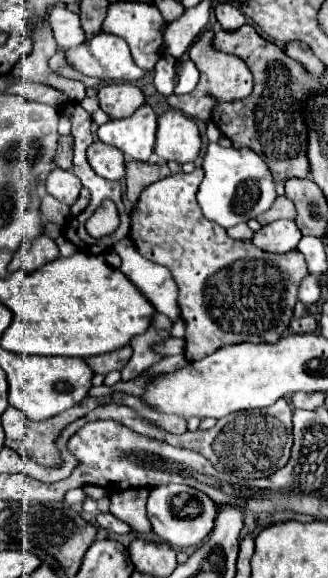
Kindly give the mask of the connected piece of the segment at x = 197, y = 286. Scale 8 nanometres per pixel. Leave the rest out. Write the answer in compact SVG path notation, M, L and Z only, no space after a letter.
M196 168L192 174L174 174L160 182L154 182L146 192L142 192L136 210L130 220L130 238L136 242L138 252L160 264L170 268L172 278L178 286L178 308L180 318L186 324L186 348L184 358L188 362L202 360L210 356L222 346L240 344L240 342L268 342L274 344L286 330L292 318L292 310L298 300L298 284L308 274L306 260L302 252L286 252L286 254L270 254L258 252L250 240L232 240L226 236L224 228L206 220L196 202L198 186L204 178L204 170Z

